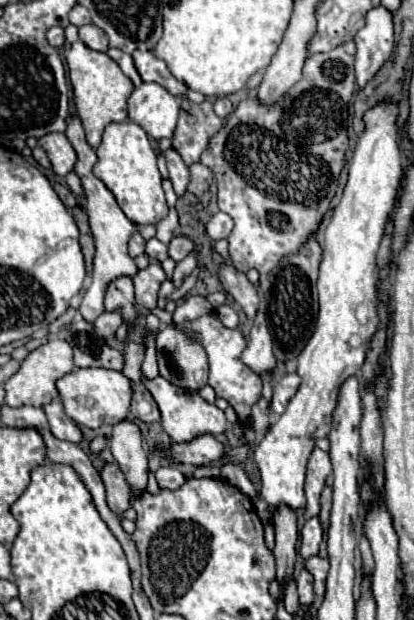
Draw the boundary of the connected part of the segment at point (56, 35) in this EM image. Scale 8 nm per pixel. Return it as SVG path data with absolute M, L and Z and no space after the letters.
M52 27L52 29L48 29L48 33L46 33L46 39L48 39L48 43L52 45L52 47L62 47L64 45L64 29L62 27Z

